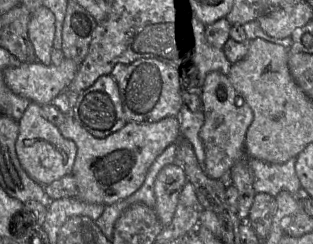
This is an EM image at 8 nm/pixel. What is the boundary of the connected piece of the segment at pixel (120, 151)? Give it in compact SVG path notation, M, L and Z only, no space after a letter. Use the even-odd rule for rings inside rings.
M65 116L64 121L56 126L61 134L72 140L77 147L72 170L78 187L76 198L105 206L125 199L137 191L153 161L169 145L178 143L180 139L177 117L166 117L153 123L127 122L123 128L104 138L91 135L72 116Z

